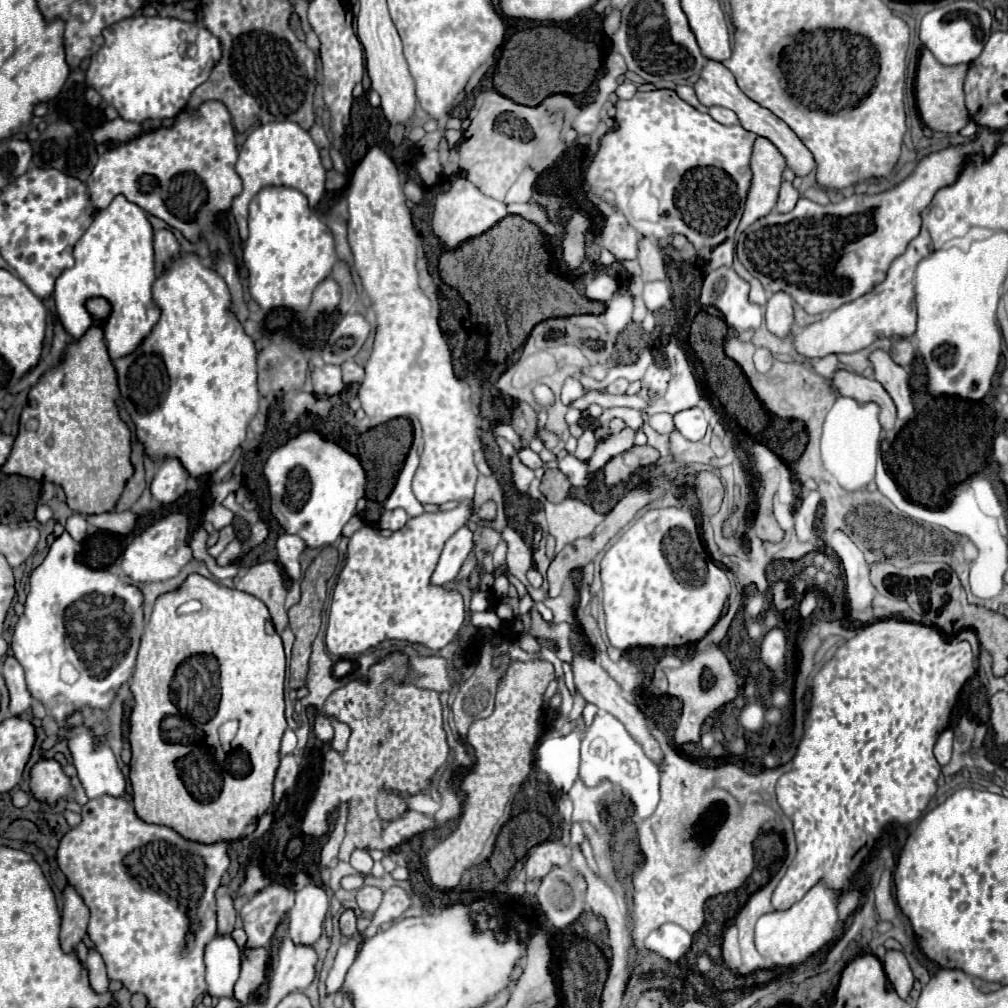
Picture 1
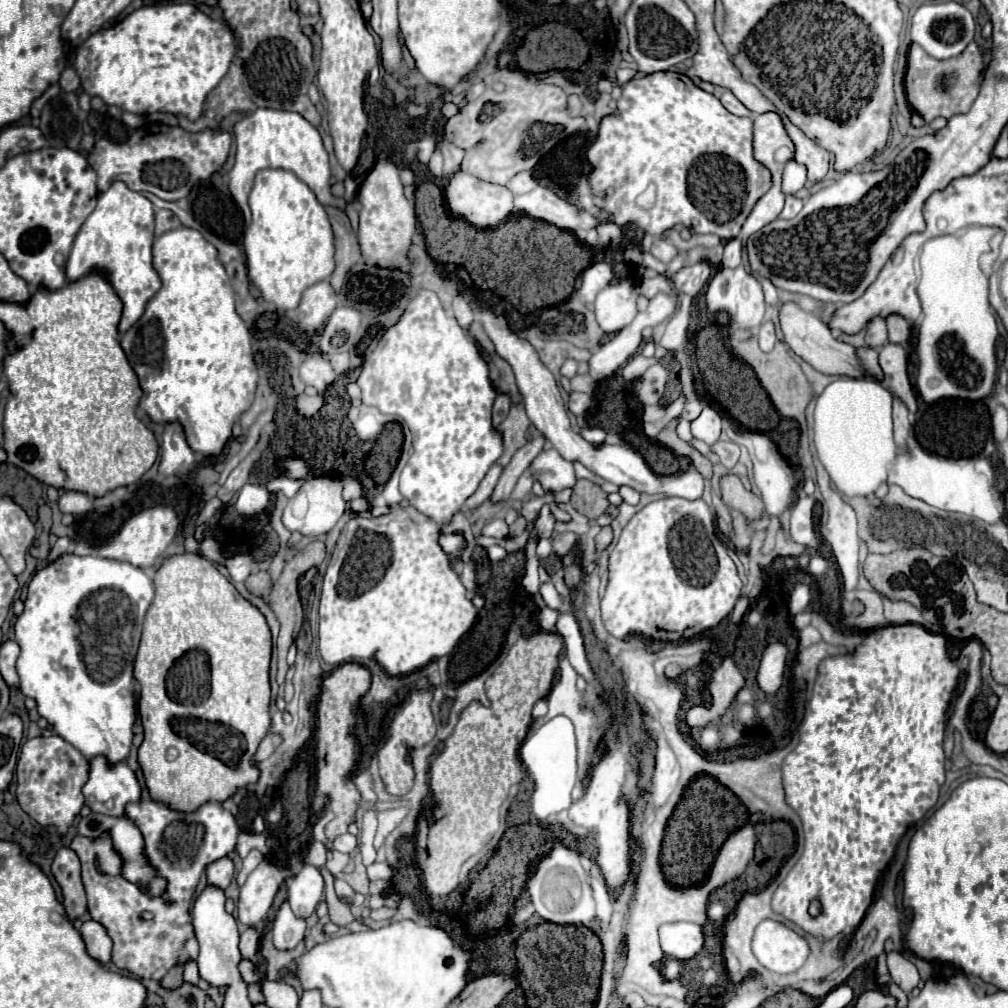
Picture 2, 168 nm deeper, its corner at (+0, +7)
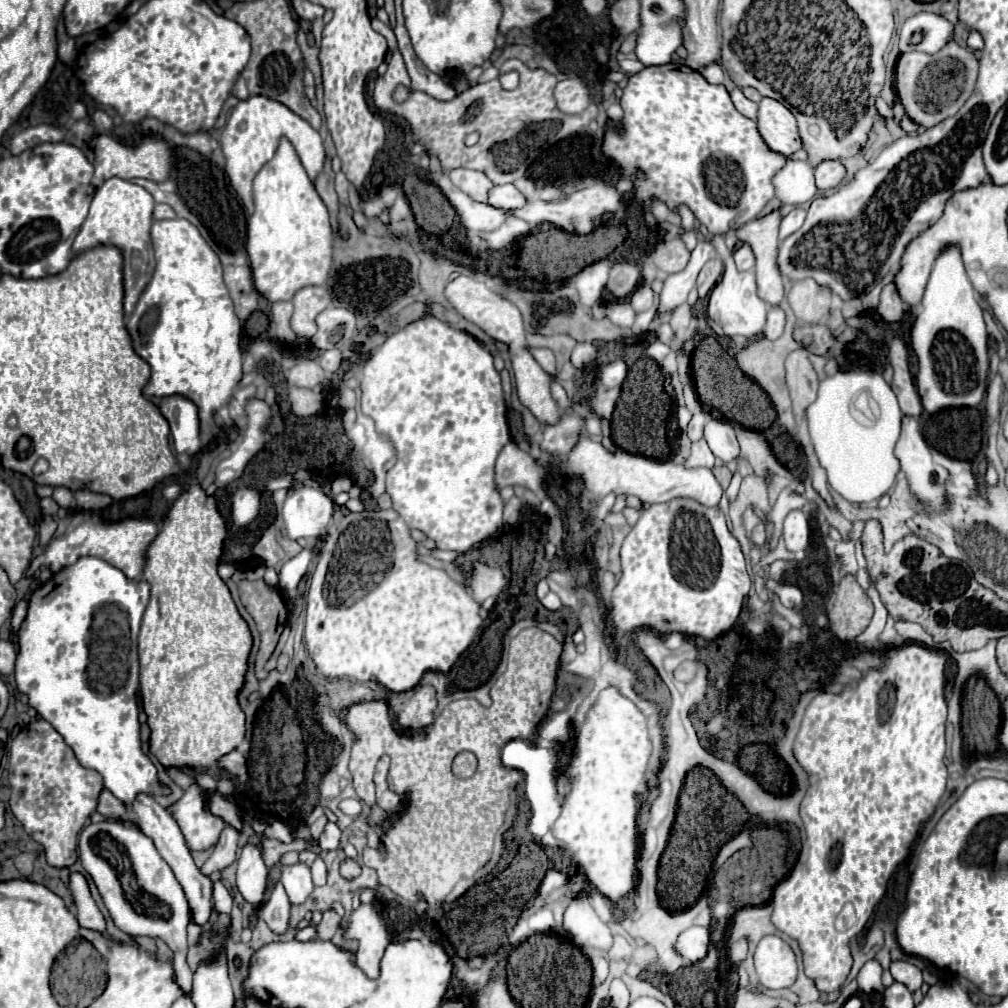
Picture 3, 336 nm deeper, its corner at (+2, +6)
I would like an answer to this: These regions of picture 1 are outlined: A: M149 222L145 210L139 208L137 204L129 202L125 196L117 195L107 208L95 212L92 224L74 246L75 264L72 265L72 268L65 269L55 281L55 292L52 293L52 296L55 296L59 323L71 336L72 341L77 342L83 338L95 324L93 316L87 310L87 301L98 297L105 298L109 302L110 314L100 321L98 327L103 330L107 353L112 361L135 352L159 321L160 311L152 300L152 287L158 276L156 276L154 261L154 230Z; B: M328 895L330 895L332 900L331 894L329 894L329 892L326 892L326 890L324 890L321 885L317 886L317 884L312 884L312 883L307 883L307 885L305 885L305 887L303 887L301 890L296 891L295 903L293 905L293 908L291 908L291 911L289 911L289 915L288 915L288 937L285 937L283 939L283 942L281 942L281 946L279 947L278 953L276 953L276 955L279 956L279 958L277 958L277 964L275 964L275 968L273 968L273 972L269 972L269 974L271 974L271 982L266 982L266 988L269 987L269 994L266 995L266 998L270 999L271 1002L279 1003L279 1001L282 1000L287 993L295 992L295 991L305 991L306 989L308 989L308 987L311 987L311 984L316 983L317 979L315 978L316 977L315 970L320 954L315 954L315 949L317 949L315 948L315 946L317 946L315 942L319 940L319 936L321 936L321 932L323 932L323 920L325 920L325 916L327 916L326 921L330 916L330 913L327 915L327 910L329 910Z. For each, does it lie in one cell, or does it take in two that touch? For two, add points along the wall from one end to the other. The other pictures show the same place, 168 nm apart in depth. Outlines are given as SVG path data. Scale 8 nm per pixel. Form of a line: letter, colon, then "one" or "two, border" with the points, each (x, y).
A: one
B: two, border (289, 937), (293, 943), (300, 946), (314, 946)

